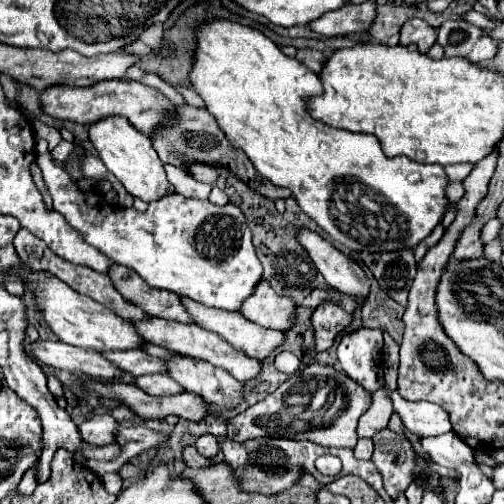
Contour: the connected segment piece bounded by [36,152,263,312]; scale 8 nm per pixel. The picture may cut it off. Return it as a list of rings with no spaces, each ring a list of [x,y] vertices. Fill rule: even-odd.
[[[49,152],[38,155],[36,161],[43,161],[41,169],[53,198],[53,208],[65,216],[67,224],[79,230],[91,246],[99,248],[111,260],[139,272],[153,288],[175,292],[211,308],[241,312],[241,304],[263,280],[263,266],[251,242],[253,234],[239,206],[229,202],[221,208],[209,200],[171,194],[151,202],[143,214],[133,208],[117,212],[107,206],[99,192],[81,192],[77,184],[71,184]],[[201,226],[205,254],[197,250],[195,240]]]

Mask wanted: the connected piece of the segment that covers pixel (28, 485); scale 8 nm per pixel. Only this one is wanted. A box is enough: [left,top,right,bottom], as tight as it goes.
[17,466,37,496]

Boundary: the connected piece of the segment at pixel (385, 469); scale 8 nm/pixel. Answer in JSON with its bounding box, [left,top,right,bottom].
[371,430,414,500]

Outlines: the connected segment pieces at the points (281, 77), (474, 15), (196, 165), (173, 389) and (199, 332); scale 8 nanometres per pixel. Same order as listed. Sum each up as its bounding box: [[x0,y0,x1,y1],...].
[[189,20,449,252],[463,10,495,30],[187,162,219,184],[137,376,185,396],[135,318,261,382]]

